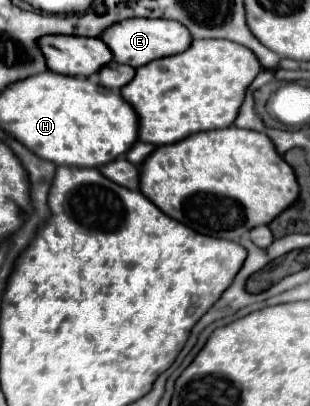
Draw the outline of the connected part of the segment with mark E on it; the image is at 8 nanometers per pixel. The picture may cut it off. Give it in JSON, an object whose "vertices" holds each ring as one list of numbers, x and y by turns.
{"vertices":[[132,18,132,20,124,20,120,24,114,24,112,28,108,28,102,34,102,40,110,46,114,60,120,64,128,64,132,68,140,68,152,60,158,58,166,58,166,56,174,56,184,52,190,44,192,44,192,36,188,32,186,26,182,26,180,22,174,20,162,20,162,18]]}

